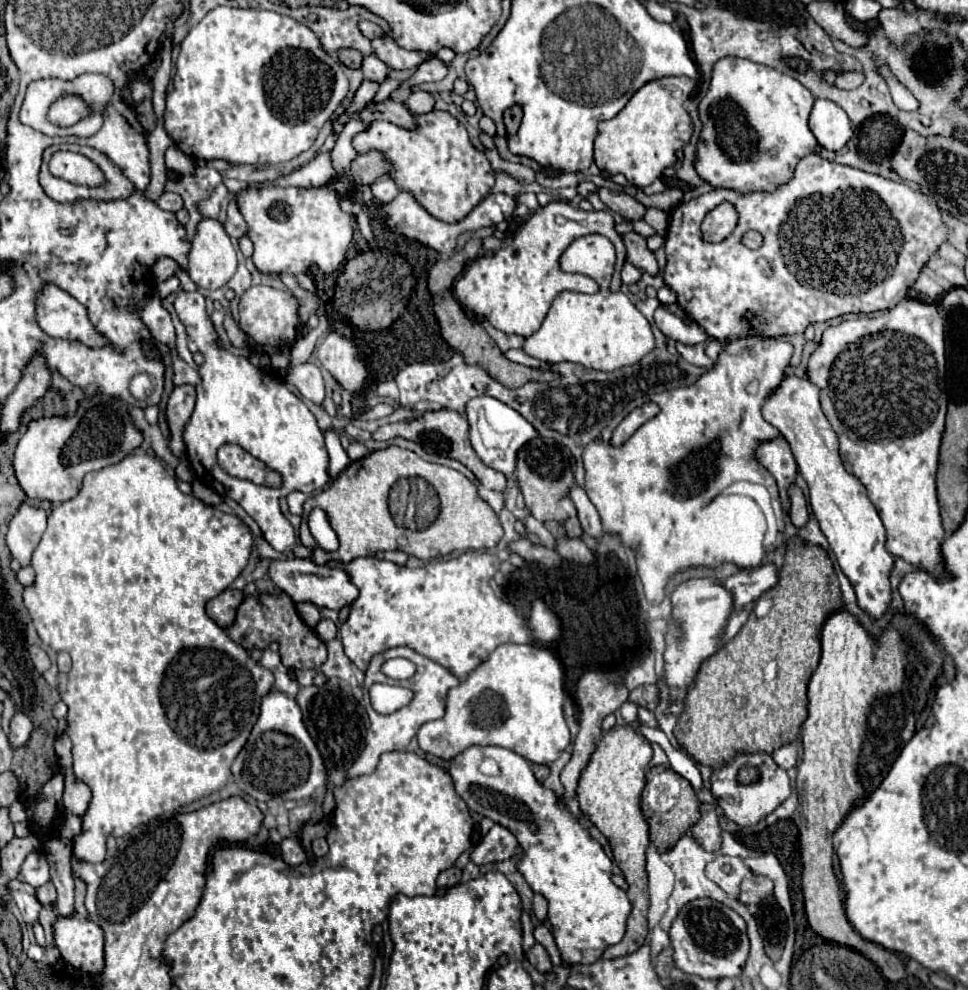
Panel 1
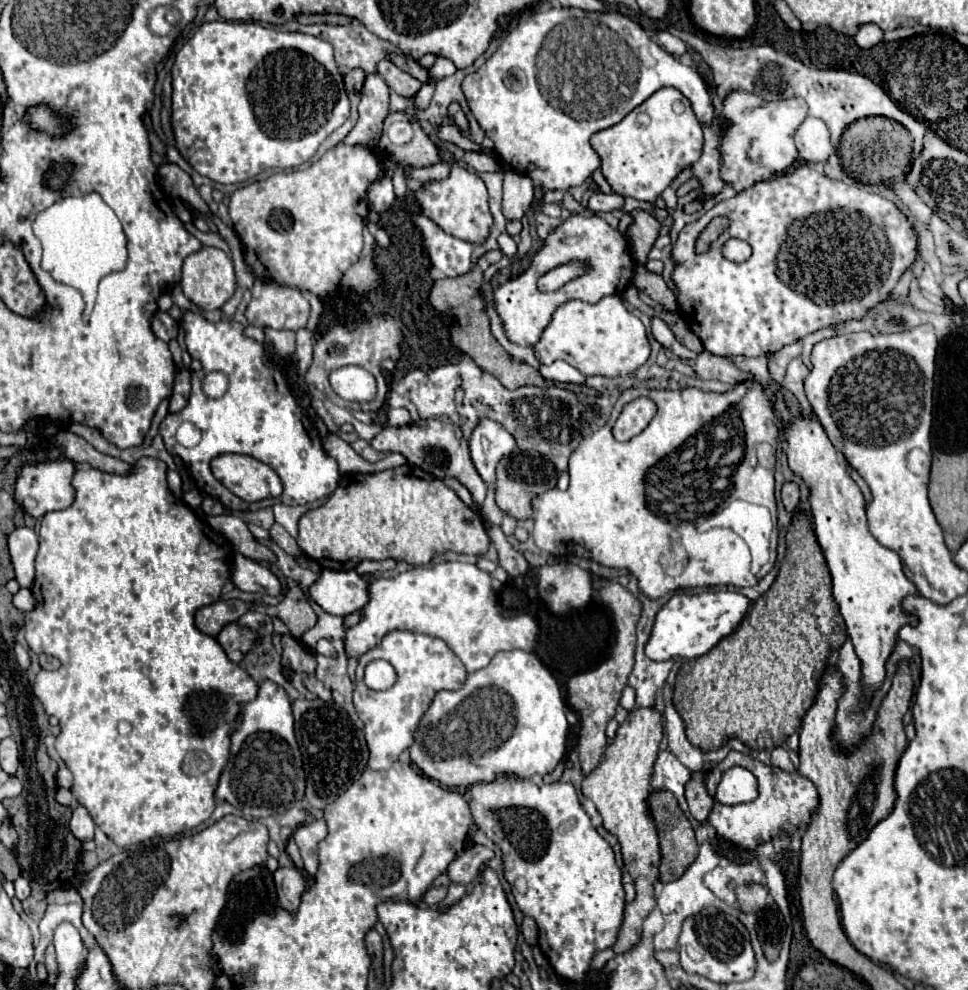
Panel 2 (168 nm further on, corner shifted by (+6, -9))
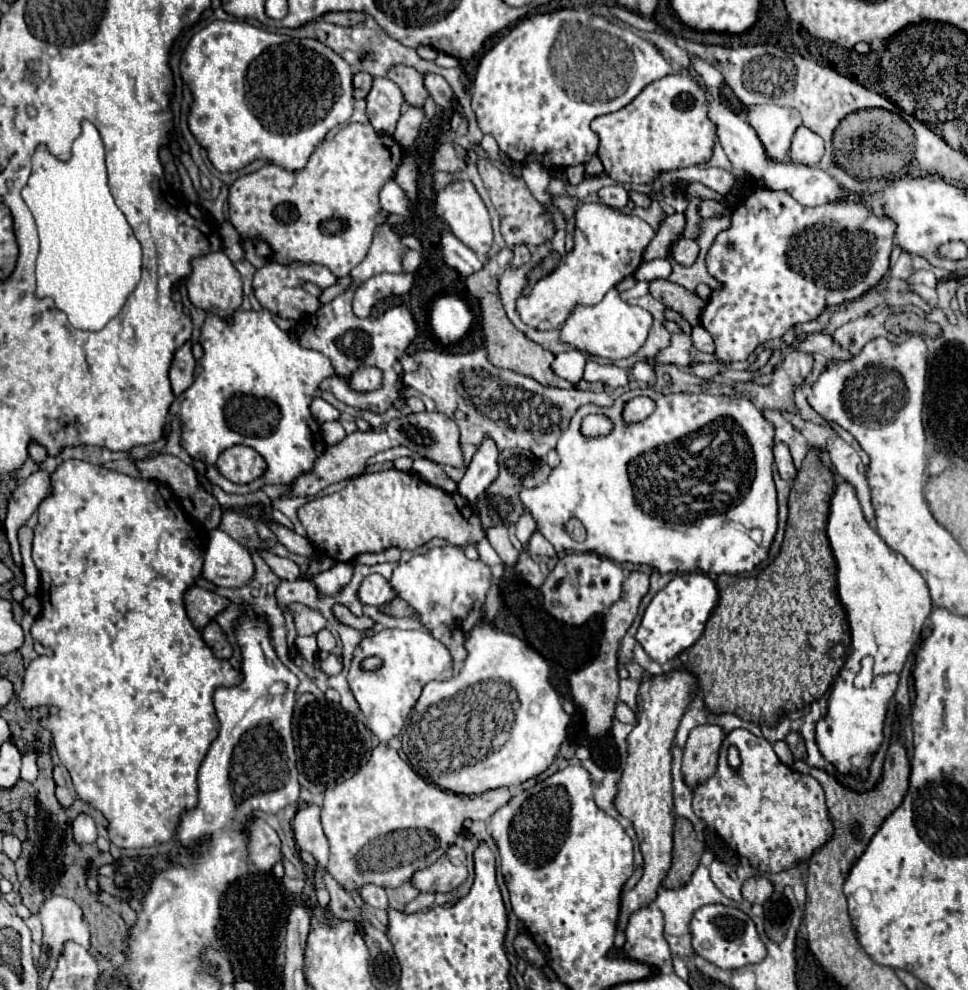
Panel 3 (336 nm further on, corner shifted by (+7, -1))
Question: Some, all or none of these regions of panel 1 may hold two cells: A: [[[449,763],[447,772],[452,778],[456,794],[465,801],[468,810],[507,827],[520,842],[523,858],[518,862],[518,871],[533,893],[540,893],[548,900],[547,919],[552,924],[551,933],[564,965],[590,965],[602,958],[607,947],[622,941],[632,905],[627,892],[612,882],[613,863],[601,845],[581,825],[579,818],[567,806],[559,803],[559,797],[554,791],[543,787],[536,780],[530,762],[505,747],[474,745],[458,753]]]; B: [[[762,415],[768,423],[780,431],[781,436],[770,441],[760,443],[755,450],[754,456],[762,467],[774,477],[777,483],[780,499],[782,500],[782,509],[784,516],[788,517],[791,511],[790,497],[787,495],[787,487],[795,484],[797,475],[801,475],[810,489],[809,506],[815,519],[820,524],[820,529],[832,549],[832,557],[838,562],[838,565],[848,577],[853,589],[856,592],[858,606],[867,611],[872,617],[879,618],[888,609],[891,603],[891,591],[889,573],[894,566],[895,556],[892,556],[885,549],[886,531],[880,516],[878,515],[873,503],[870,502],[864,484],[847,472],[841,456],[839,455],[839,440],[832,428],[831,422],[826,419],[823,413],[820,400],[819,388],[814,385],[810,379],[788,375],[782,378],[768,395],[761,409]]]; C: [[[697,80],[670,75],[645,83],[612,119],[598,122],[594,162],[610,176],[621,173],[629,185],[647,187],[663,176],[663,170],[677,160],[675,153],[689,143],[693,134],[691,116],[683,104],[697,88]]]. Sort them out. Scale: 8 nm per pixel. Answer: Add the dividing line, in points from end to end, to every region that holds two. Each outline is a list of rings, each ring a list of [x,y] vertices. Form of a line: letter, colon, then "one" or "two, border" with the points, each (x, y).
A: one
B: two, border (781, 435), (788, 444), (799, 474)
C: one

